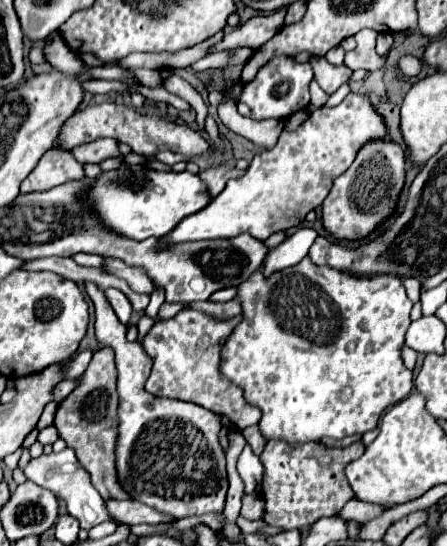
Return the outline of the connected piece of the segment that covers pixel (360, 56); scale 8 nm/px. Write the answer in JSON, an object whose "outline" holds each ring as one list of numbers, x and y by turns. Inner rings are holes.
{"outline":[[363,29,355,35,355,39,357,39,357,47,345,55,343,65,347,65,351,71,355,71,355,69,365,69,365,71,381,69,385,65,385,61,375,51,377,33,371,29]]}

